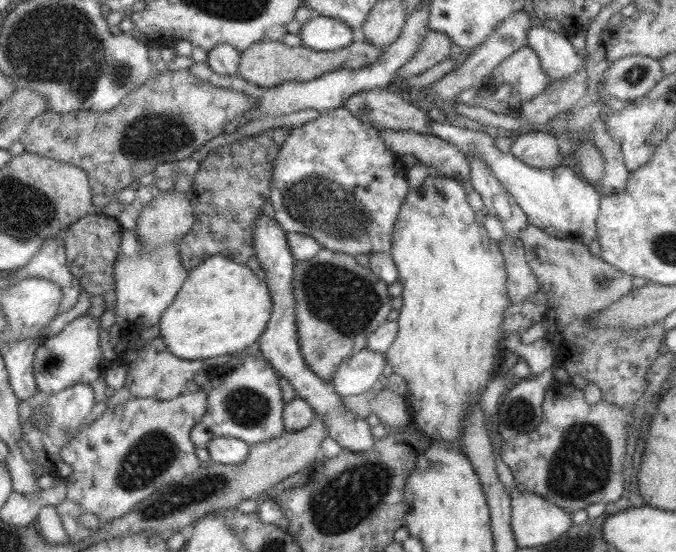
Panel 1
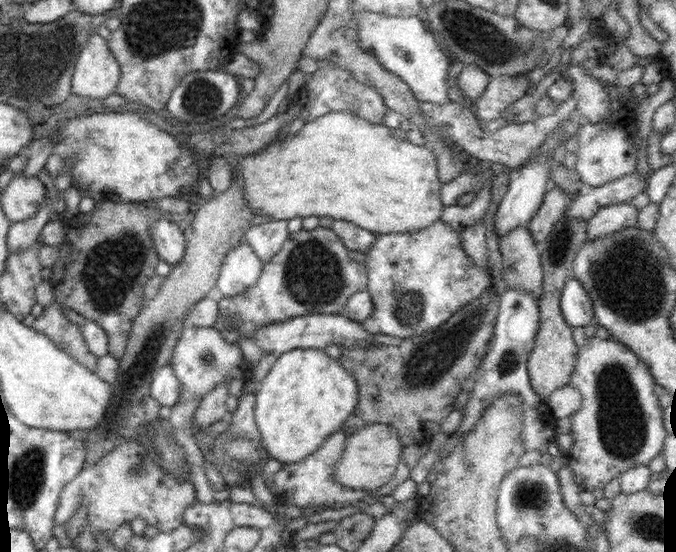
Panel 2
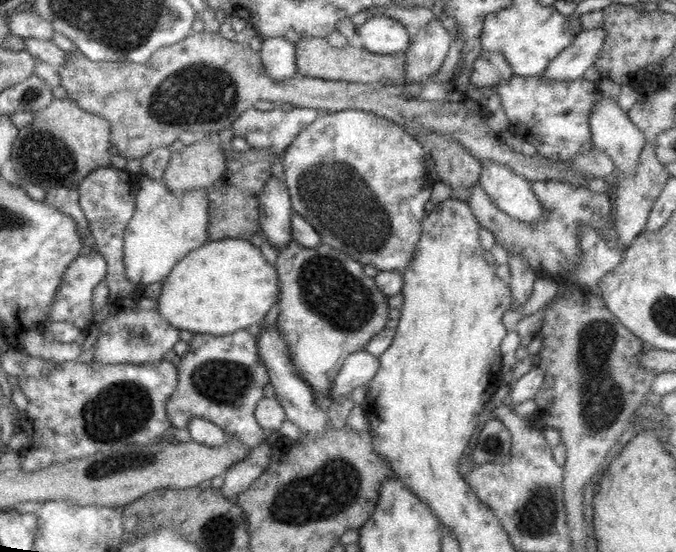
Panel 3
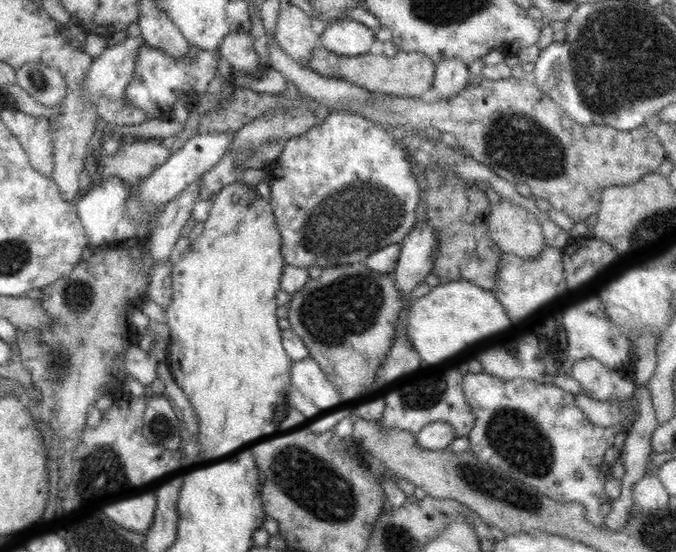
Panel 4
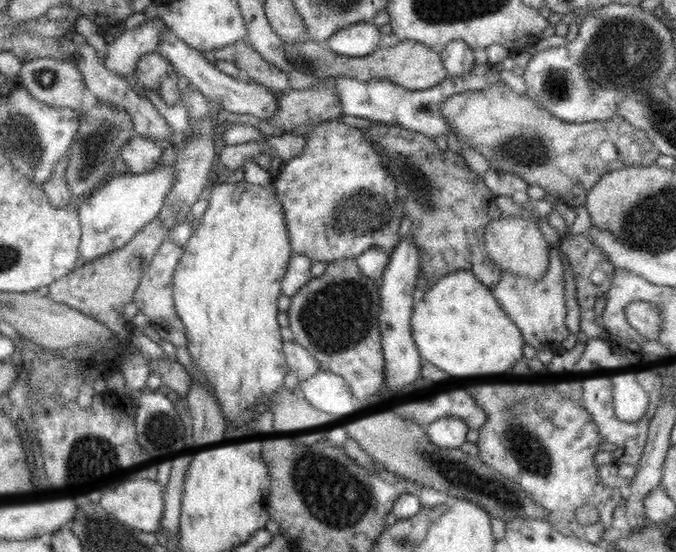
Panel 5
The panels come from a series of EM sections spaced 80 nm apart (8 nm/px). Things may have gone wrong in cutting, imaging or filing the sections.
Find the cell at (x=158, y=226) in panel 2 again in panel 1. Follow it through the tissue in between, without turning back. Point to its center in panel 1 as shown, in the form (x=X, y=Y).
(x=279, y=344)

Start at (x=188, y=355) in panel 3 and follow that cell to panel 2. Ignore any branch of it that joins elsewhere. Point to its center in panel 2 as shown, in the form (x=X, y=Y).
(x=202, y=358)

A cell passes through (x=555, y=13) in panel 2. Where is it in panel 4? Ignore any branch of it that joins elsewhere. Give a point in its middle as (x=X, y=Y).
(x=46, y=85)

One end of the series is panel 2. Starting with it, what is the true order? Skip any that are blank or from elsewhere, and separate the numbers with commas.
2, 5, 1, 4, 3

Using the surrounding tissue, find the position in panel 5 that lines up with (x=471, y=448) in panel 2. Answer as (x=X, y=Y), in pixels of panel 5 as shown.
(x=508, y=148)

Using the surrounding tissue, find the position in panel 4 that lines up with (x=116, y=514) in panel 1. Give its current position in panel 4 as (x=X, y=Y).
(x=554, y=503)

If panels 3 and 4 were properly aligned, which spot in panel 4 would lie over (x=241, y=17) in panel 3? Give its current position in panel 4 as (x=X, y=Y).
(x=489, y=51)

